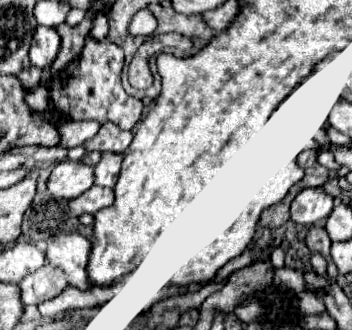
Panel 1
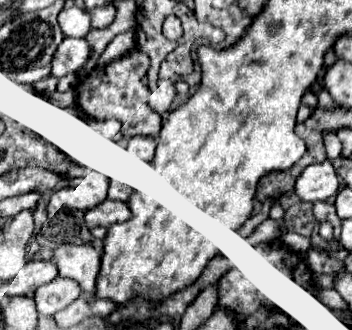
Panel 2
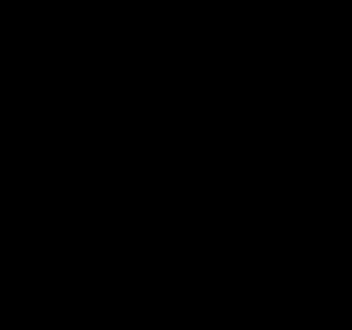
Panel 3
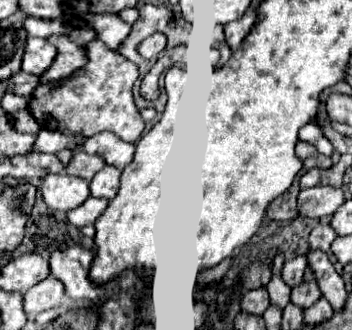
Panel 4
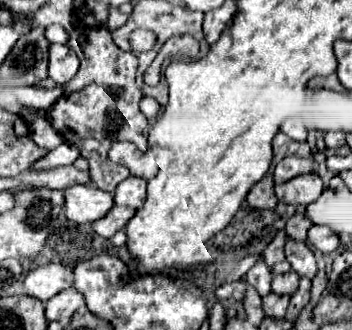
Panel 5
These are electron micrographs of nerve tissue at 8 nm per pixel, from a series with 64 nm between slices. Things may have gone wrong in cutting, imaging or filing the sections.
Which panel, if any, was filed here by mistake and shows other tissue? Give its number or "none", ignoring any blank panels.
none

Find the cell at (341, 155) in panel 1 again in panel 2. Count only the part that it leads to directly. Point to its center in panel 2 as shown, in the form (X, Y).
(349, 139)

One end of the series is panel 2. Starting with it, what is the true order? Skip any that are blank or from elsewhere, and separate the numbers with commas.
2, 1, 4, 5

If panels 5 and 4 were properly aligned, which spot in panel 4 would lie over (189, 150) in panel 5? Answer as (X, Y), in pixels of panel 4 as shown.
(214, 160)

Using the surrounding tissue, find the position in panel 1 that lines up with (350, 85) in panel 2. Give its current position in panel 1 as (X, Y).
(351, 120)

